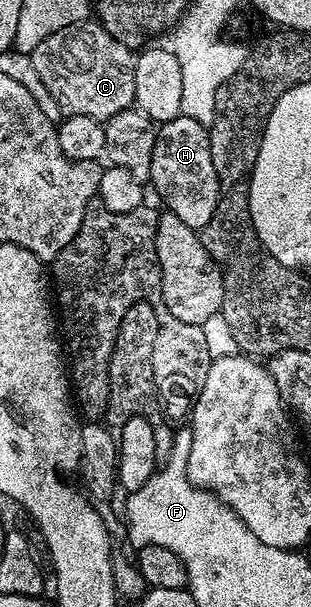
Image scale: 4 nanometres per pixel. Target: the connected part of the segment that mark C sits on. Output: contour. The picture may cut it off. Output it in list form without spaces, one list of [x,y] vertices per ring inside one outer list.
[[[88,18],[73,26],[65,26],[65,30],[57,30],[57,34],[49,34],[49,38],[45,38],[45,42],[41,42],[41,46],[37,46],[37,50],[29,55],[33,70],[37,70],[37,78],[41,78],[45,90],[49,90],[53,98],[57,98],[64,113],[106,122],[113,118],[113,114],[134,105],[136,53],[109,34],[94,19]]]

